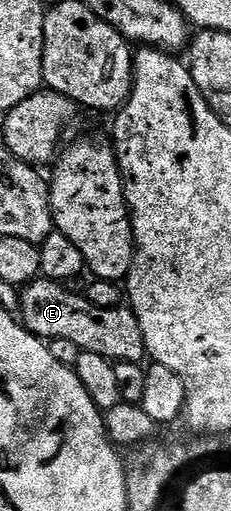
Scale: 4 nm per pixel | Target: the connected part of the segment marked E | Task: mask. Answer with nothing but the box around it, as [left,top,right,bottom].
[19,277,147,364]

